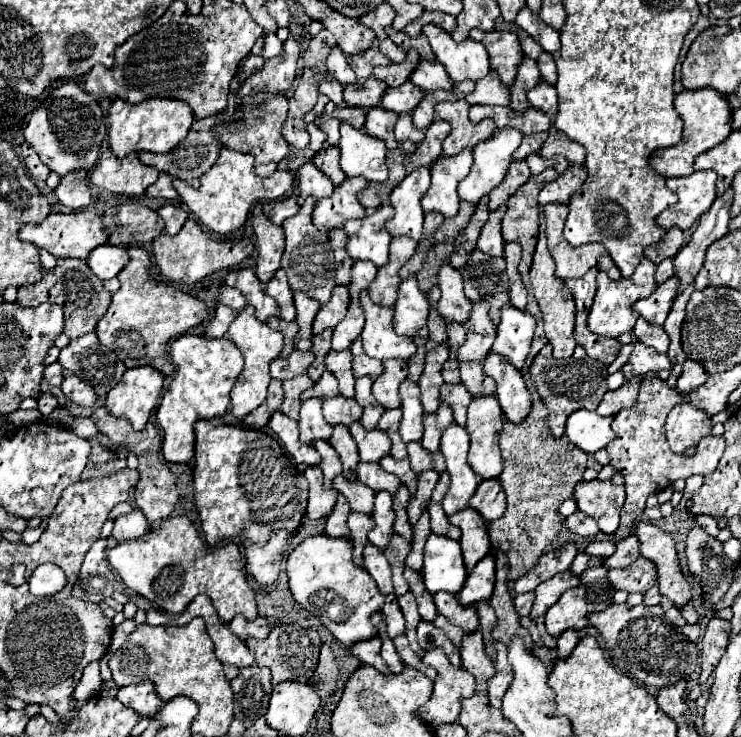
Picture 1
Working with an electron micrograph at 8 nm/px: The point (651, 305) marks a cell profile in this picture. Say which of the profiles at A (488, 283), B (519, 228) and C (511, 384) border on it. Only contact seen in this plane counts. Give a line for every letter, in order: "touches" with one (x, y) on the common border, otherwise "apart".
A: apart
B: apart
C: apart

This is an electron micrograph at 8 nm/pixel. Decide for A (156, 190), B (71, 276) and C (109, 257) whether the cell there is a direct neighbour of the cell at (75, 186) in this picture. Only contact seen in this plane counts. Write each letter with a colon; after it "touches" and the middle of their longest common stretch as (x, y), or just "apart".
A: apart
B: apart
C: apart

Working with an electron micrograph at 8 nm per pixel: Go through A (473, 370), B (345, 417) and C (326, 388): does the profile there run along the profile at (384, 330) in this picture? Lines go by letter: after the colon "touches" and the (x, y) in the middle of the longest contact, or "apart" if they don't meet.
A: apart
B: apart
C: apart

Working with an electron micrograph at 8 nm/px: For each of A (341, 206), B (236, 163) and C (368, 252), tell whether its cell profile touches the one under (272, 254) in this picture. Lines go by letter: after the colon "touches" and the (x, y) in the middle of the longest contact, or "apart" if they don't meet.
A: apart
B: touches (255, 204)
C: apart

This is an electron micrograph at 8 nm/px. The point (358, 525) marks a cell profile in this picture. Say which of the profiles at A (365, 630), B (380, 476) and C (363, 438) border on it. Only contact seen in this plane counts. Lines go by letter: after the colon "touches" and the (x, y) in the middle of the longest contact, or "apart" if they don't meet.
A: touches (352, 554)
B: apart
C: apart

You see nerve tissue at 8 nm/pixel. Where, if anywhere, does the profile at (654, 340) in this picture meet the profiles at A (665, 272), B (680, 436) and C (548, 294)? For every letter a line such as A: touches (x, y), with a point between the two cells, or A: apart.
A: apart
B: apart
C: apart

